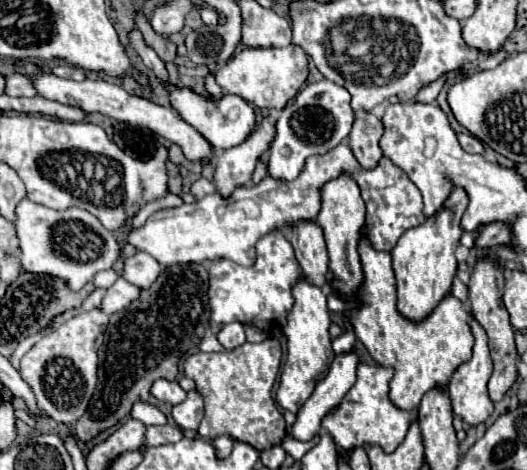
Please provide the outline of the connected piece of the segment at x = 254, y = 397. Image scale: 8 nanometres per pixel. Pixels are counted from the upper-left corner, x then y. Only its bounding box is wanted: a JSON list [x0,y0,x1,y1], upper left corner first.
[185,339,285,451]

